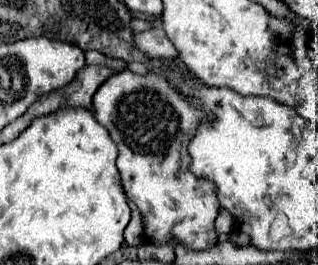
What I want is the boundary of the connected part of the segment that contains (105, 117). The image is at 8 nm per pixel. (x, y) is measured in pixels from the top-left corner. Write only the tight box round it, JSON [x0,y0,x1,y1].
[93,69,221,249]

